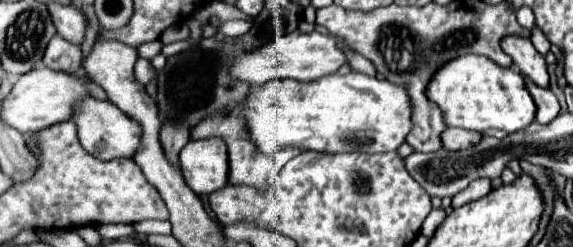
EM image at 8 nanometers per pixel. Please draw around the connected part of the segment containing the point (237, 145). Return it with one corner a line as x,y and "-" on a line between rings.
232,111
228,115
212,115
212,117
206,117
198,125
194,125
190,129
190,137
192,139
214,137
214,135
220,137
220,139
224,139
226,145
228,145
228,155
230,155
230,177
228,179
230,179
230,183
246,183
246,185
254,185
254,187
268,187
274,181
278,181
282,167
300,153
300,149
296,149
296,147
282,149
282,151
270,153
270,155
258,151
256,145
250,139
246,121
242,119
242,115
238,111

